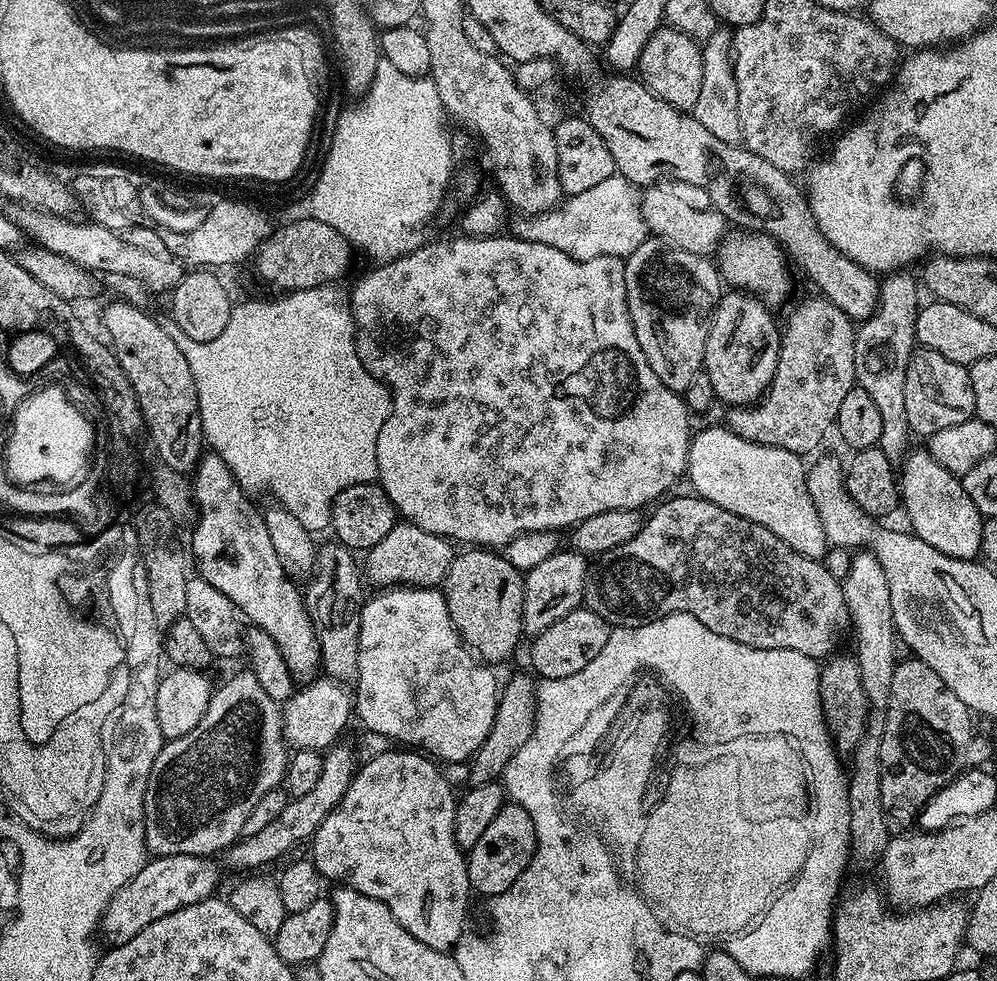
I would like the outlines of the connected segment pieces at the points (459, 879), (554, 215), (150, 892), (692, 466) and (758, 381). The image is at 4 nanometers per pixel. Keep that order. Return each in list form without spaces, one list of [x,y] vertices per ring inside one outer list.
[[[389,750],[365,759],[357,767],[356,777],[350,782],[342,802],[338,802],[338,806],[334,806],[334,810],[330,810],[330,814],[326,814],[322,826],[318,826],[318,830],[312,835],[310,859],[325,881],[336,880],[332,882],[346,888],[353,888],[378,902],[382,902],[390,910],[390,914],[394,914],[394,918],[398,918],[398,922],[403,928],[410,934],[414,934],[414,938],[418,938],[418,942],[426,942],[426,946],[430,946],[430,950],[451,953],[458,941],[465,935],[464,919],[468,916],[468,896],[470,897],[472,892],[465,849],[460,848],[458,842],[454,842],[454,814],[456,813],[458,796],[453,785],[444,777],[444,773],[438,767],[435,759],[429,758],[416,750],[396,751],[400,752]]]
[[[619,174],[606,178],[606,182],[598,182],[598,186],[590,190],[582,190],[582,194],[567,197],[548,212],[539,212],[537,216],[517,215],[515,219],[511,221],[512,228],[510,224],[511,235],[526,242],[554,246],[554,250],[562,250],[576,260],[599,256],[627,258],[650,235],[644,220],[641,189]]]
[[[170,854],[149,859],[148,863],[142,866],[142,870],[138,870],[138,874],[134,874],[134,878],[130,882],[126,882],[126,886],[119,888],[114,894],[114,898],[110,898],[104,911],[104,917],[100,920],[99,935],[102,940],[104,935],[105,945],[108,946],[130,942],[130,938],[134,938],[134,934],[138,934],[138,930],[146,930],[146,926],[150,926],[150,922],[158,922],[158,918],[166,918],[166,914],[174,914],[174,910],[182,910],[194,902],[209,899],[215,893],[212,891],[220,884],[220,872],[222,873],[221,865],[215,859],[206,856]]]
[[[726,426],[704,428],[693,435],[688,446],[686,480],[692,483],[691,491],[703,500],[730,510],[730,514],[758,522],[758,526],[766,526],[770,534],[778,534],[798,554],[823,561],[830,545],[826,530],[822,530],[822,518],[814,510],[814,498],[810,498],[804,463],[790,450],[746,442],[746,438],[740,438]]]
[[[728,290],[721,295],[708,325],[706,350],[704,351],[703,371],[710,378],[710,386],[714,386],[717,401],[724,406],[747,406],[755,404],[764,395],[774,378],[774,370],[780,361],[781,325],[772,317],[773,309],[763,299],[743,290]]]

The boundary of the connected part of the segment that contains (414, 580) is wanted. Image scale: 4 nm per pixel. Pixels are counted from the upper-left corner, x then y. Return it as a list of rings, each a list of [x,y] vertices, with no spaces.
[[[397,522],[378,542],[378,546],[367,549],[365,560],[362,560],[362,572],[369,585],[377,584],[383,590],[393,586],[411,586],[414,588],[434,588],[443,585],[446,574],[452,565],[454,555],[453,541],[444,536],[430,534],[418,526],[407,522]]]

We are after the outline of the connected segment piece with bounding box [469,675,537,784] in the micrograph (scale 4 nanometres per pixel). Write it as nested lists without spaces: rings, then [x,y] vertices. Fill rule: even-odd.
[[[531,675],[512,676],[503,681],[498,692],[496,721],[486,738],[486,742],[476,751],[470,761],[469,781],[472,784],[490,784],[499,781],[506,770],[506,762],[532,737],[532,727],[536,721],[537,681]]]

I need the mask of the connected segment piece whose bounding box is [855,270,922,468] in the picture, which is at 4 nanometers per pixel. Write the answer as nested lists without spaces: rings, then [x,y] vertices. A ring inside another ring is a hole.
[[[901,270],[889,273],[881,279],[879,306],[870,319],[863,321],[856,332],[855,338],[855,372],[857,385],[866,390],[870,395],[878,410],[881,411],[882,433],[879,438],[878,447],[882,450],[886,458],[890,459],[893,467],[903,465],[905,457],[910,451],[910,438],[912,431],[909,426],[909,419],[906,413],[906,370],[912,358],[912,353],[916,348],[916,324],[917,314],[920,309],[922,299],[918,296],[920,291],[919,283],[908,275],[907,271]]]

